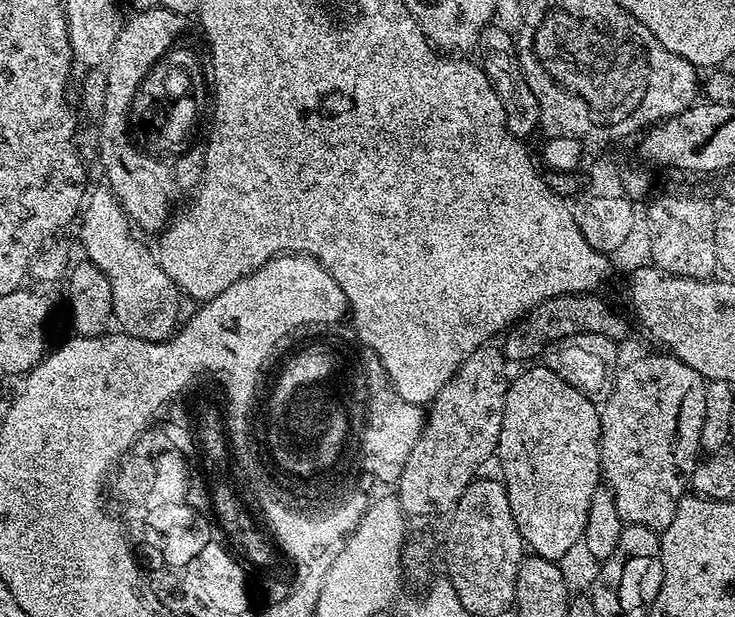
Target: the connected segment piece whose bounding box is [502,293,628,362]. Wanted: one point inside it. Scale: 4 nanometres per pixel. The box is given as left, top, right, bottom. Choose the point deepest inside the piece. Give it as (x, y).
(562, 316)

